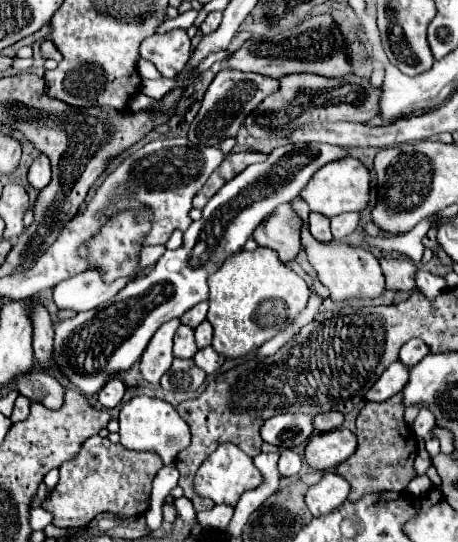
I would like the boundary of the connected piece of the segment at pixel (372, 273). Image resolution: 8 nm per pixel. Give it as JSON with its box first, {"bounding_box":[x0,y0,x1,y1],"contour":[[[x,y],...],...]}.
{"bounding_box":[292,197,386,301],"contour":[[[296,197],[296,201],[292,203],[292,207],[296,209],[296,213],[302,217],[304,227],[302,227],[302,245],[308,253],[308,261],[312,263],[312,267],[318,273],[318,279],[322,281],[322,285],[330,291],[330,299],[332,301],[348,301],[348,299],[376,299],[380,295],[386,293],[386,281],[380,269],[380,263],[376,261],[376,257],[362,249],[362,247],[352,247],[352,245],[344,245],[344,243],[320,243],[316,241],[310,231],[308,231],[308,205]]]}

